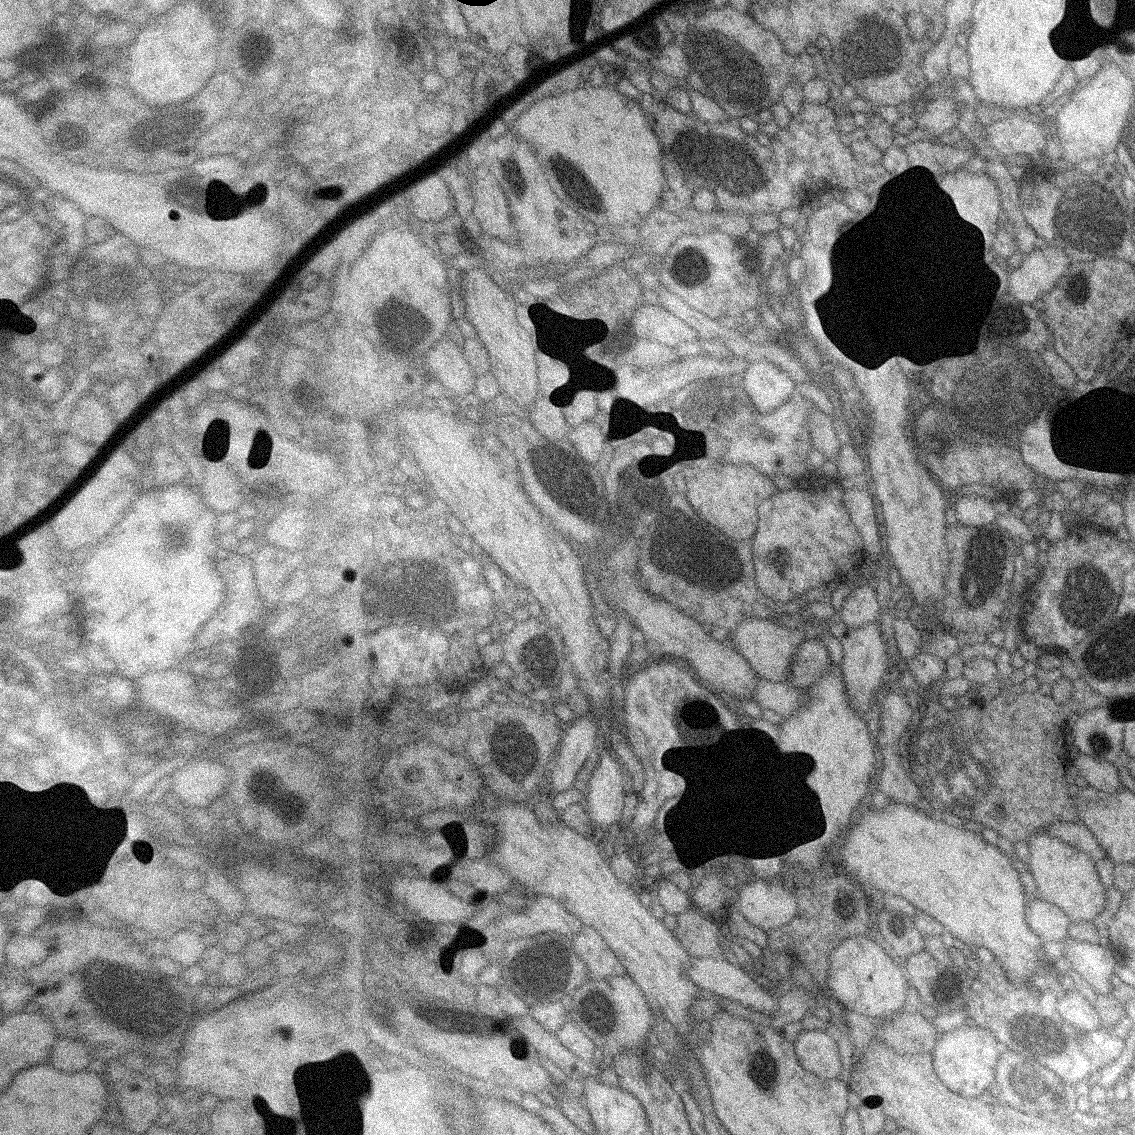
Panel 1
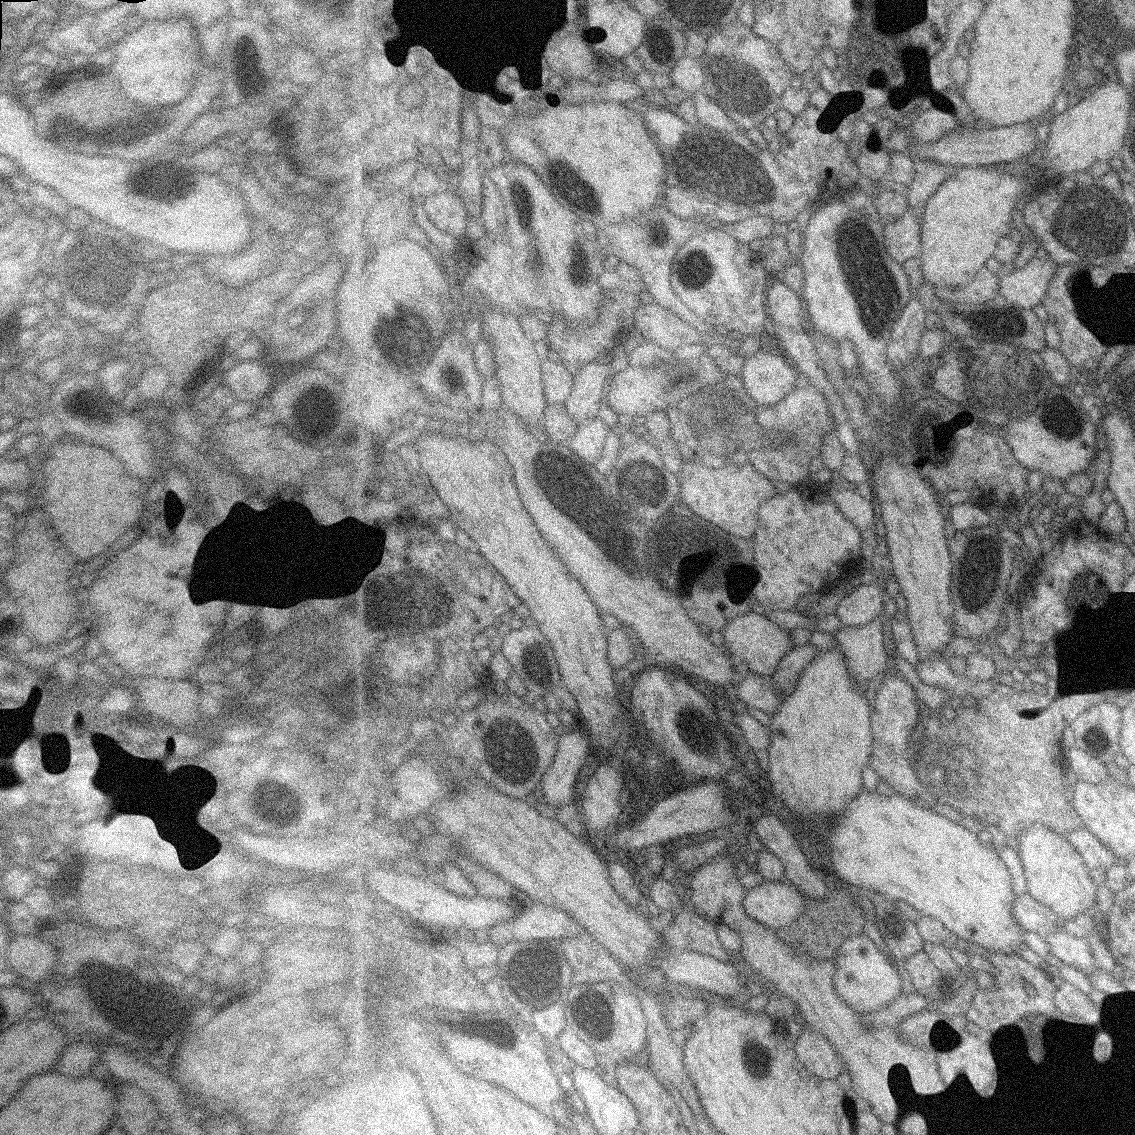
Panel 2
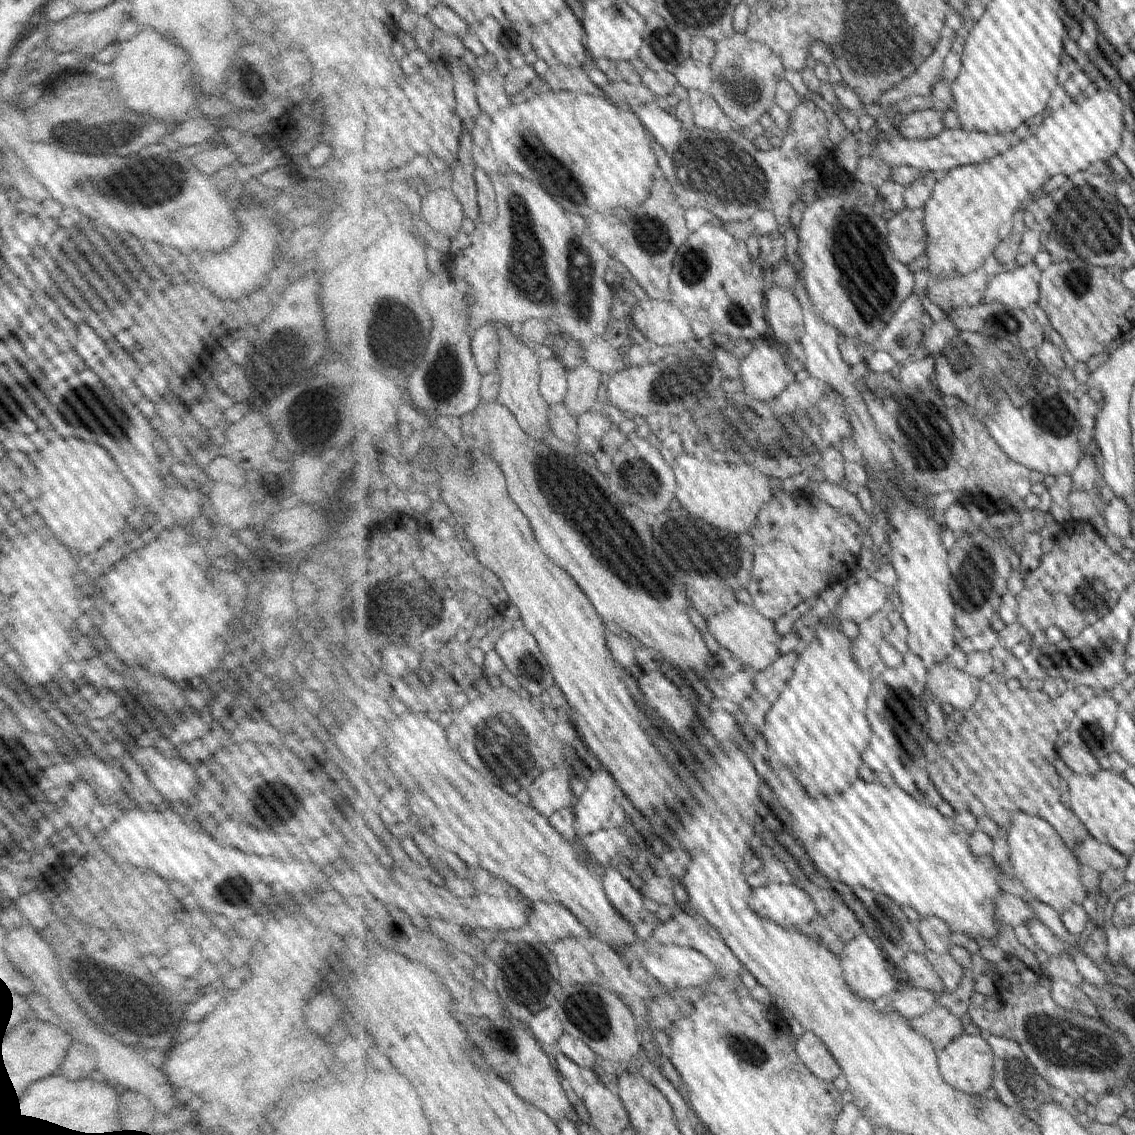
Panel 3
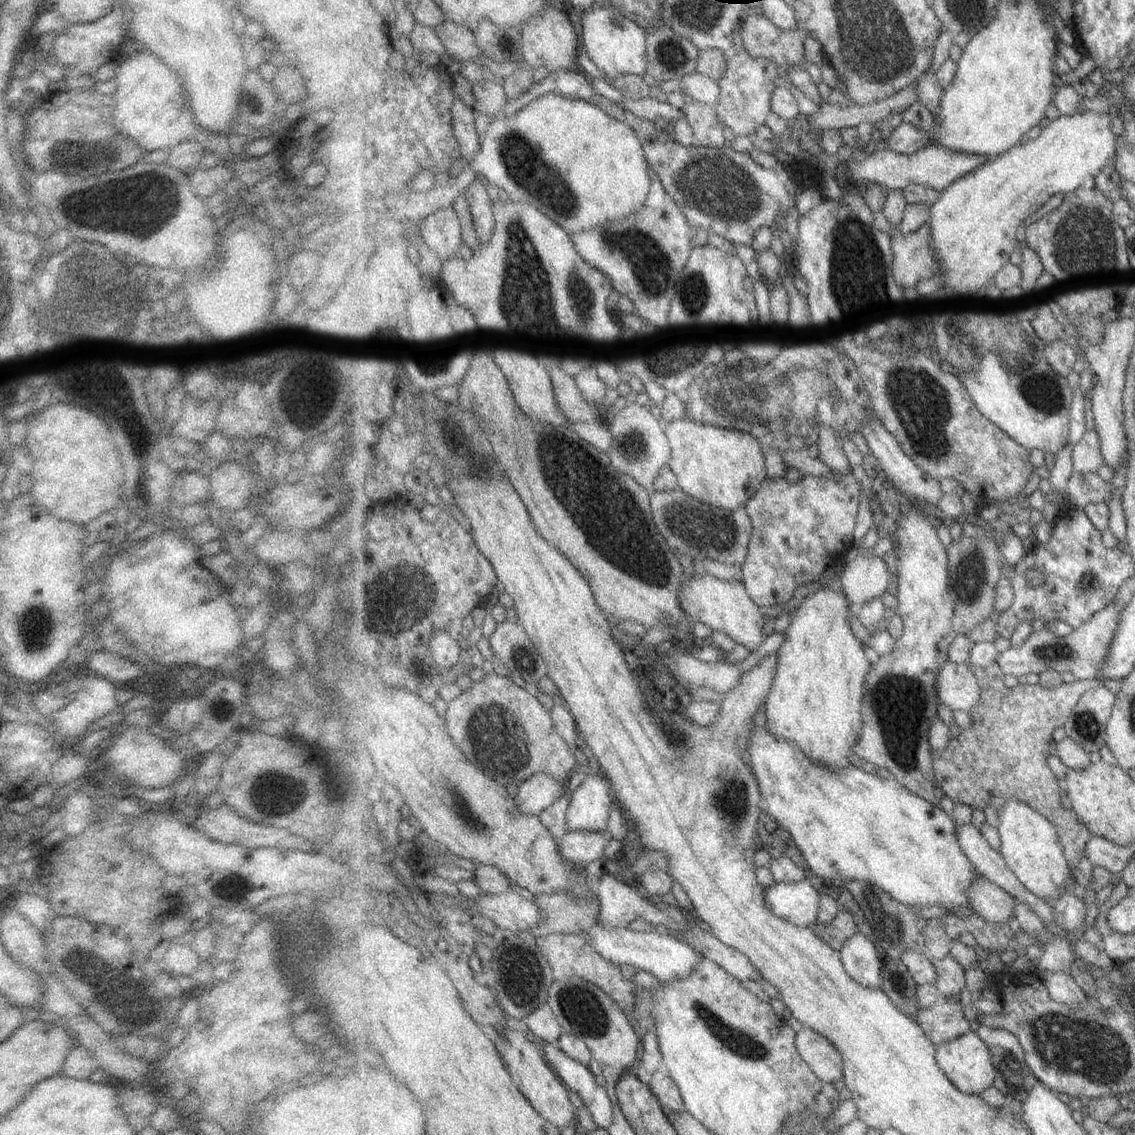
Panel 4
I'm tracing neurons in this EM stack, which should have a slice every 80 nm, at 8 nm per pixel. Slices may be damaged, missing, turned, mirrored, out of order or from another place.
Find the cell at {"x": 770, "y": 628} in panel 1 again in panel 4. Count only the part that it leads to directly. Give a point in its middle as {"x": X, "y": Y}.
{"x": 727, "y": 607}

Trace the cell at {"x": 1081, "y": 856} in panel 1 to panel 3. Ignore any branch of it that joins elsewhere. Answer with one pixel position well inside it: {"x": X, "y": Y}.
{"x": 1041, "y": 857}

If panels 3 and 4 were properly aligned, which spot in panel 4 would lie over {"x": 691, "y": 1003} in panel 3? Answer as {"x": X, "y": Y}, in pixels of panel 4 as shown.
{"x": 691, "y": 1000}

